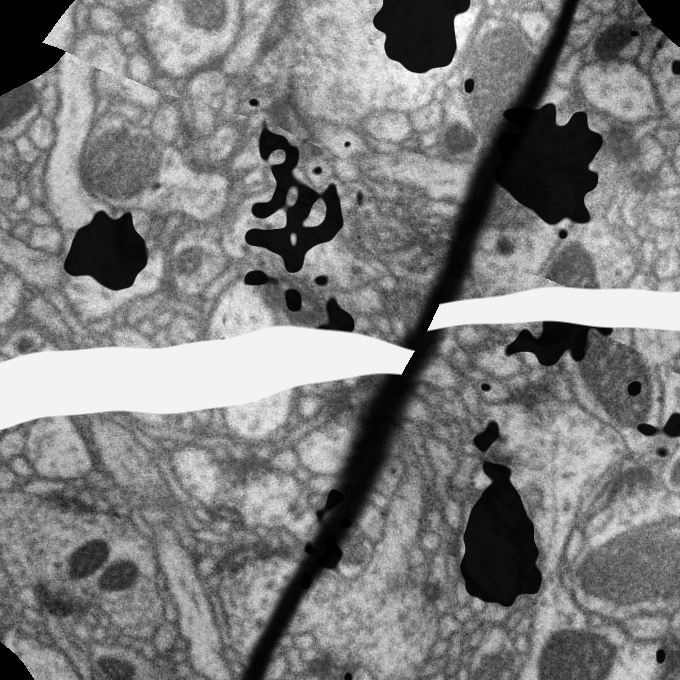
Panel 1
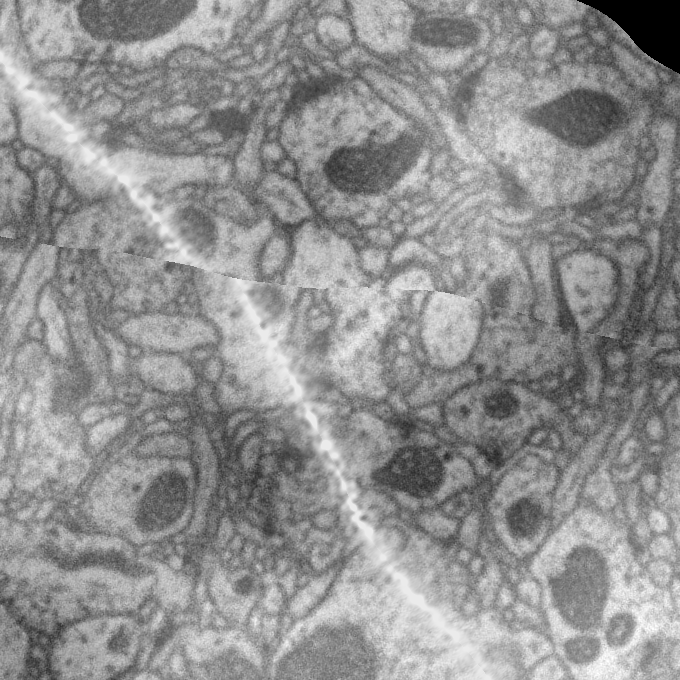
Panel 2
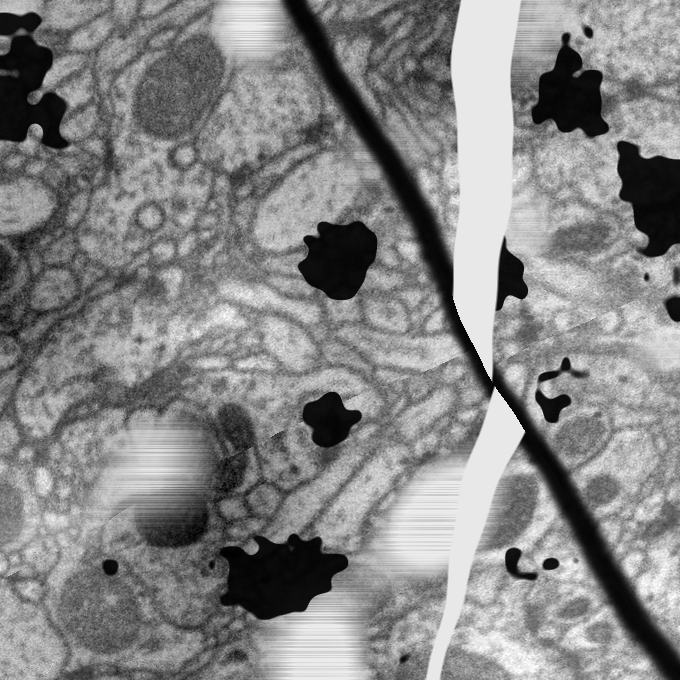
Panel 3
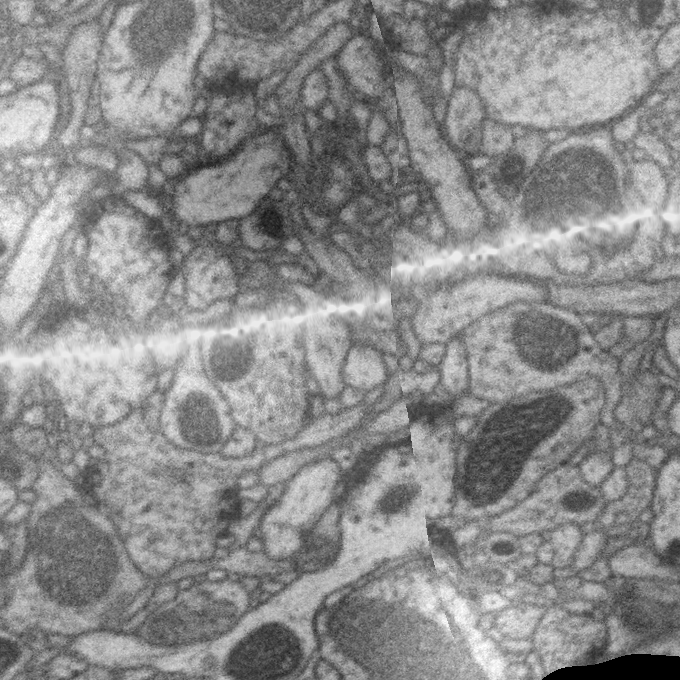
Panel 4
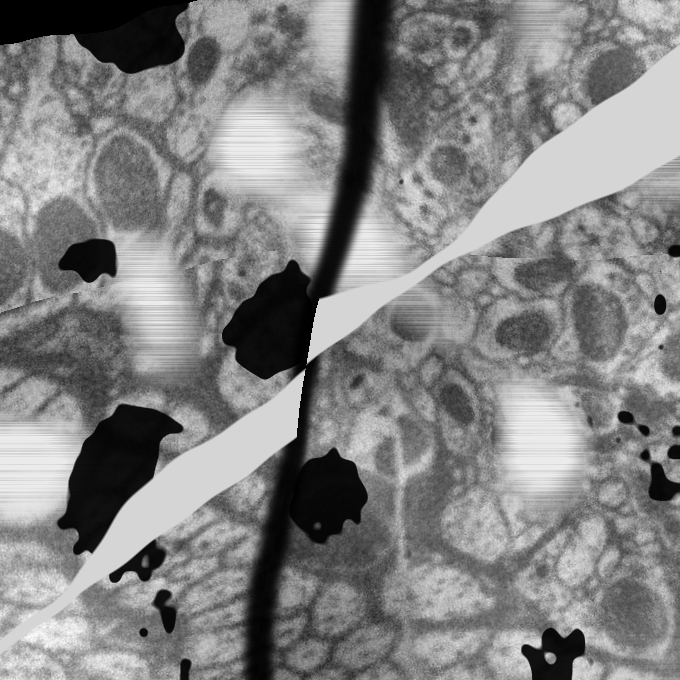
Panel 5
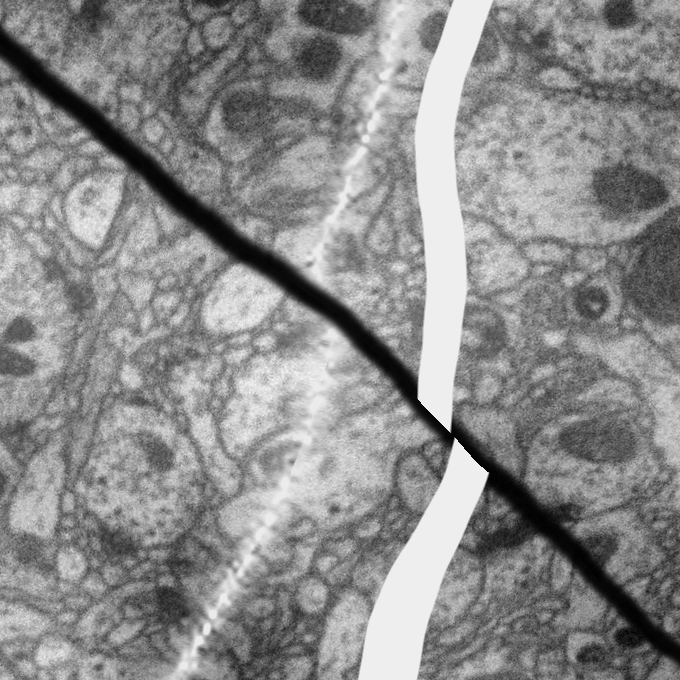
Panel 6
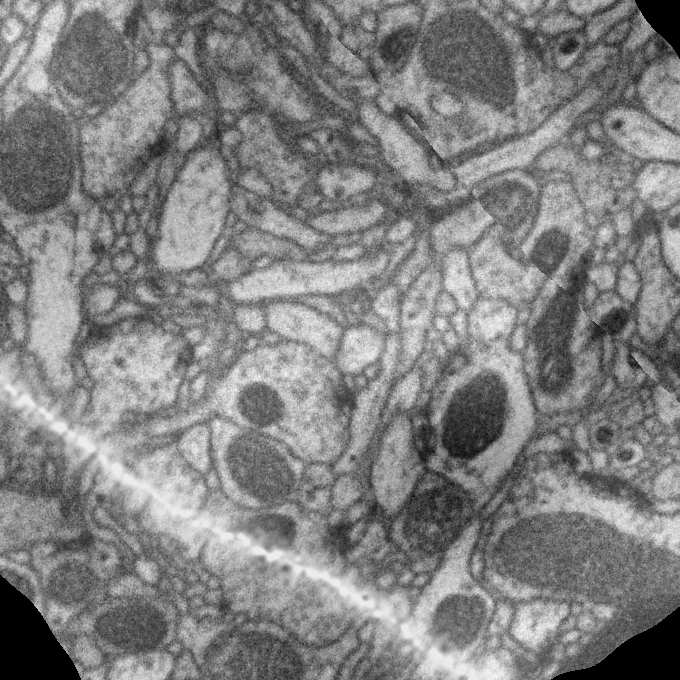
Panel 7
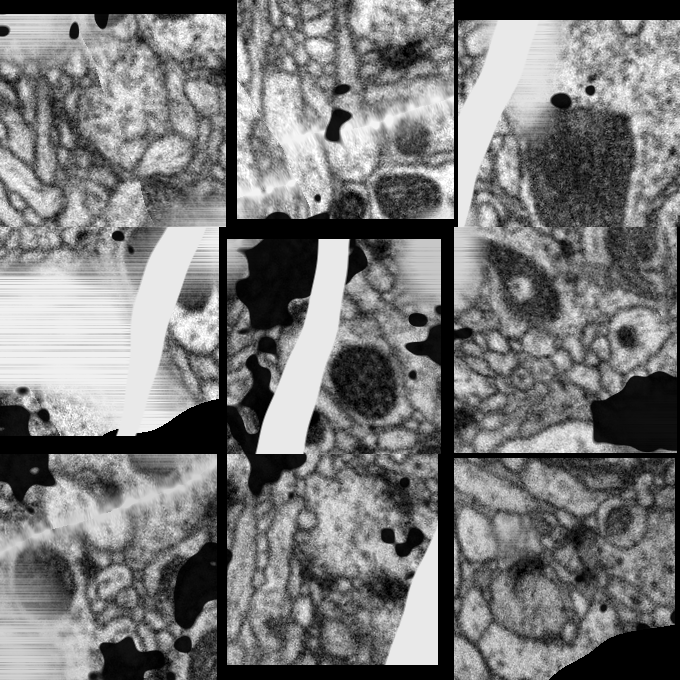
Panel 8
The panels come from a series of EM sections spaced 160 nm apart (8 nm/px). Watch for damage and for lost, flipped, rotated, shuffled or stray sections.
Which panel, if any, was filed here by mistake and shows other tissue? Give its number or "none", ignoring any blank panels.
5

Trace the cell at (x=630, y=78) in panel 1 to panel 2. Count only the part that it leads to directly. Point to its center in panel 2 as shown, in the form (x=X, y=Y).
(x=93, y=650)

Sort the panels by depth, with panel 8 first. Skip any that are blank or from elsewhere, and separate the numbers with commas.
8, 2, 6, 1, 4, 7, 3

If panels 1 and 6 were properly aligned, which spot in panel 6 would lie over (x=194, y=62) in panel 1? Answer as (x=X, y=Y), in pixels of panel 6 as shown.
(x=404, y=78)

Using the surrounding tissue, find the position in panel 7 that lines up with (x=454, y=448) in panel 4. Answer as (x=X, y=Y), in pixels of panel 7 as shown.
(x=514, y=377)

